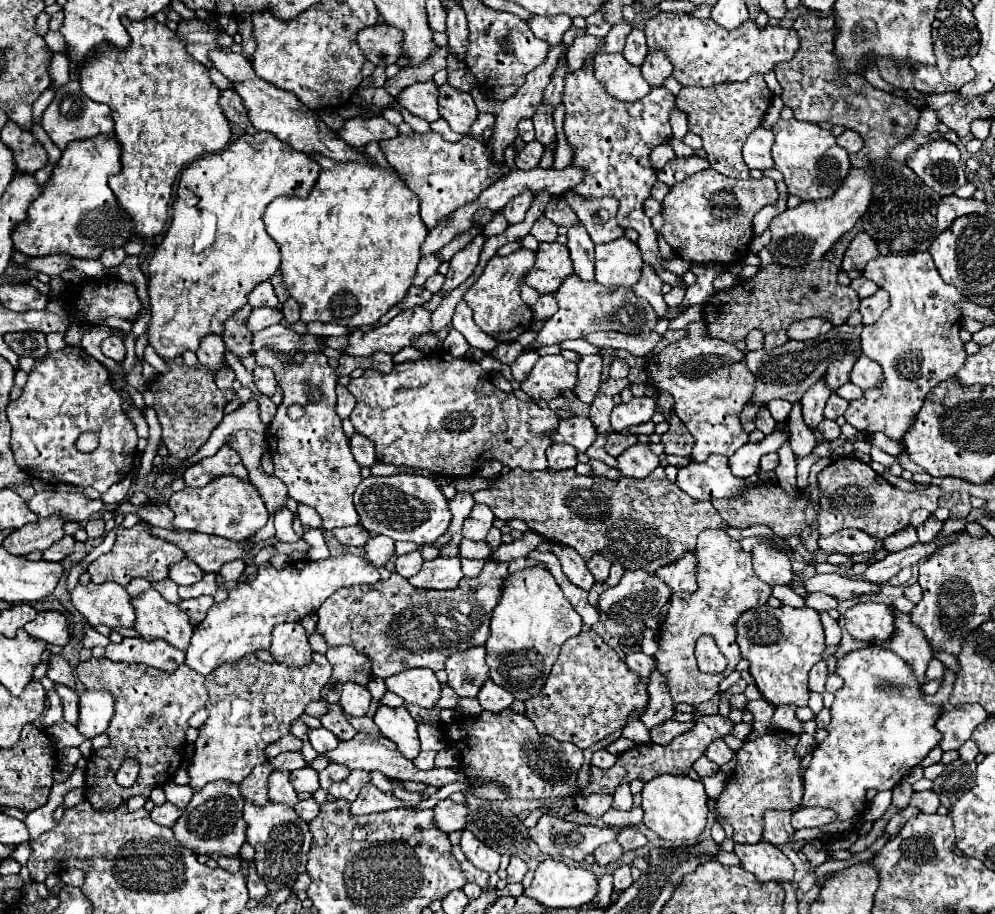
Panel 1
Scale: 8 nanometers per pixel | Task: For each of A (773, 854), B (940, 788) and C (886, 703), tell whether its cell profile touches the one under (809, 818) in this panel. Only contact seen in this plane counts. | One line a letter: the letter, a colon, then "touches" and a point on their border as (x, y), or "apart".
A: apart
B: apart
C: touches (822, 808)

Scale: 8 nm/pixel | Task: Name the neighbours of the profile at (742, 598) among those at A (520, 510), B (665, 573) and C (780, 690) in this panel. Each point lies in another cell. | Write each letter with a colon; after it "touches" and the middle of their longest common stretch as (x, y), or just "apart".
A: touches (704, 531)
B: touches (695, 579)
C: touches (748, 611)

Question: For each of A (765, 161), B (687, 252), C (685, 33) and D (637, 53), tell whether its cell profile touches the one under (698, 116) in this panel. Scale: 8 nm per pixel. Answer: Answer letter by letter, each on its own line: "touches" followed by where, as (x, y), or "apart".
A: touches (742, 148)
B: touches (728, 176)
C: touches (723, 82)
D: apart

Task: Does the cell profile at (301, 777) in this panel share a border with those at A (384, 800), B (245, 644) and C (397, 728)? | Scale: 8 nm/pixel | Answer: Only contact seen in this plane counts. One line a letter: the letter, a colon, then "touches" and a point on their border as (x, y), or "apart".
A: apart
B: apart
C: apart

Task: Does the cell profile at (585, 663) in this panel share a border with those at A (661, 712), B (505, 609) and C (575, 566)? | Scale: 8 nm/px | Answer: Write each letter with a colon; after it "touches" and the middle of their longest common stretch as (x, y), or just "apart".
A: touches (647, 700)
B: touches (552, 666)
C: apart

